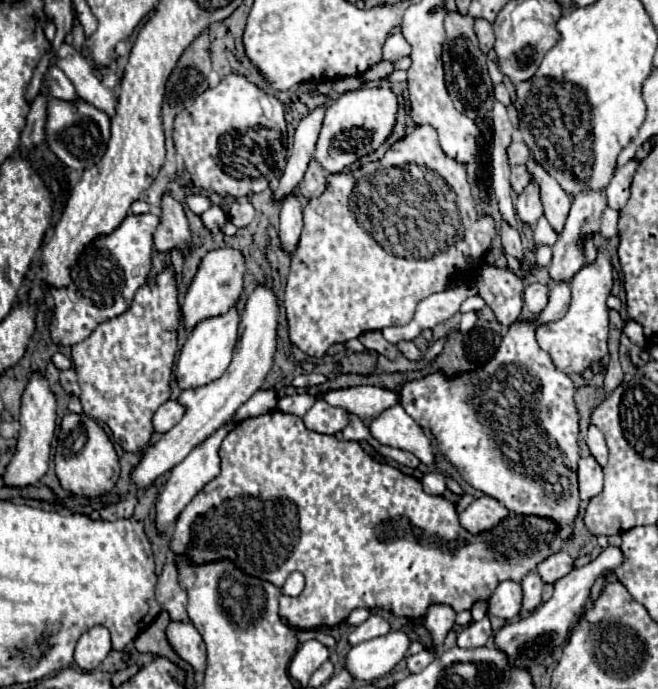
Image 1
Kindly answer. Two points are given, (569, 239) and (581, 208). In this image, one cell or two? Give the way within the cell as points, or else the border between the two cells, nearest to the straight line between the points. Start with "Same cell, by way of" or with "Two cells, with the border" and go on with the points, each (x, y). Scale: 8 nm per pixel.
Same cell, by way of (574, 224)

